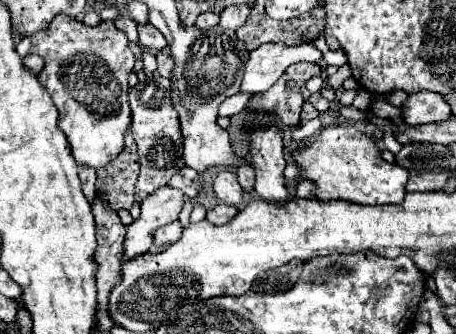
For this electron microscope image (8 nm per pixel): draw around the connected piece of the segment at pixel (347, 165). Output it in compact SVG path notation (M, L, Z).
M329 125L317 135L313 143L301 147L293 153L295 163L303 169L297 177L311 179L317 183L317 197L321 201L349 201L357 205L397 205L405 197L405 185L409 181L409 171L401 165L387 163L381 157L375 141L357 131L353 125Z

